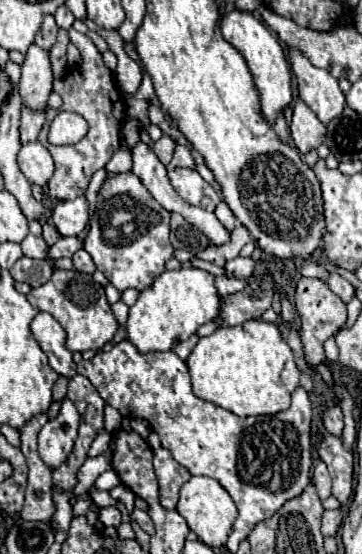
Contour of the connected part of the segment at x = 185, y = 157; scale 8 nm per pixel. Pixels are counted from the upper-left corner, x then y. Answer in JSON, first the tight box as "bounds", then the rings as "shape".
{"bounds":[166,143,196,169],"shape":[[[176,143],[174,157],[172,157],[172,161],[170,161],[166,167],[168,167],[168,169],[174,169],[174,167],[188,167],[188,169],[196,169],[194,157],[192,157],[192,149],[190,149],[190,147],[184,147],[184,145],[180,145],[180,143]]]}

